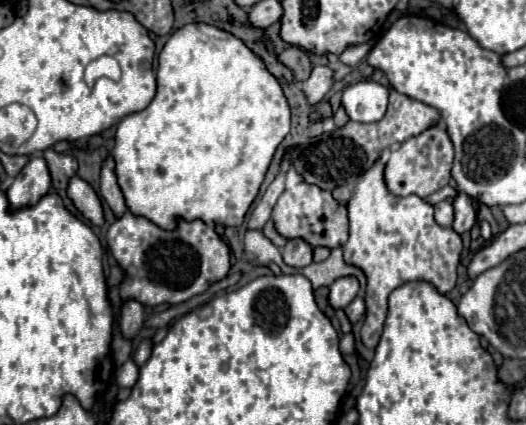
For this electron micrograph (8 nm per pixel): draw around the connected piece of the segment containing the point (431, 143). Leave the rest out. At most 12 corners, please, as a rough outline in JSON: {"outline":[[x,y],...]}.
{"outline":[[433,124],[391,150],[395,196],[427,198],[447,186],[453,144]]}

